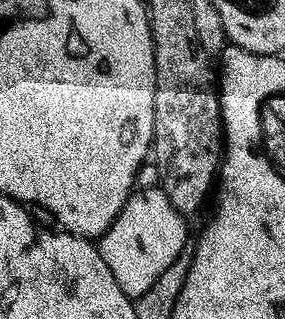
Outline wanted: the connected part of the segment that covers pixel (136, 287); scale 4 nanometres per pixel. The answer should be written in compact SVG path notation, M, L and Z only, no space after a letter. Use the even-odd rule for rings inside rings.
M161 187L144 188L131 192L110 229L97 241L99 254L108 262L108 270L116 278L116 286L131 298L152 289L160 274L176 261L188 237L183 213L172 206Z

